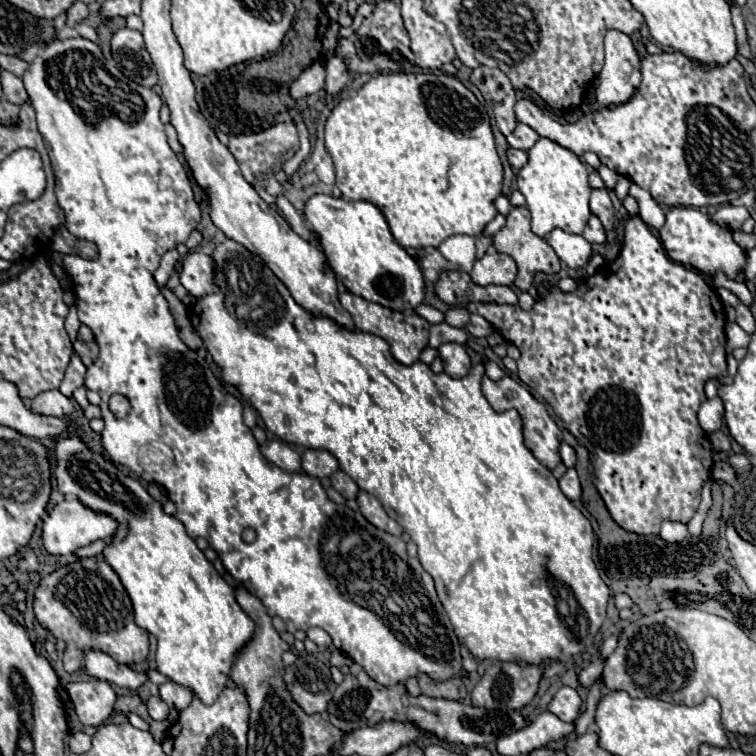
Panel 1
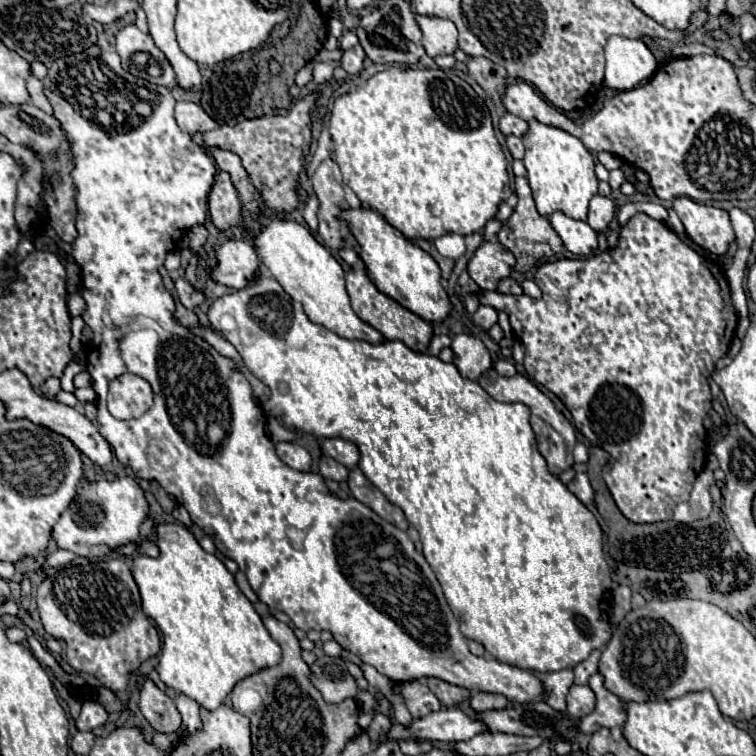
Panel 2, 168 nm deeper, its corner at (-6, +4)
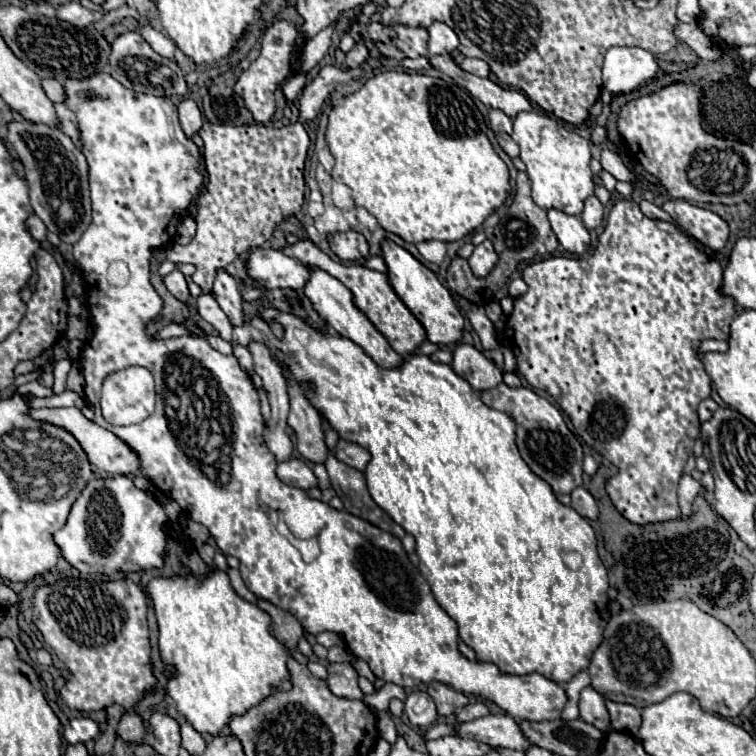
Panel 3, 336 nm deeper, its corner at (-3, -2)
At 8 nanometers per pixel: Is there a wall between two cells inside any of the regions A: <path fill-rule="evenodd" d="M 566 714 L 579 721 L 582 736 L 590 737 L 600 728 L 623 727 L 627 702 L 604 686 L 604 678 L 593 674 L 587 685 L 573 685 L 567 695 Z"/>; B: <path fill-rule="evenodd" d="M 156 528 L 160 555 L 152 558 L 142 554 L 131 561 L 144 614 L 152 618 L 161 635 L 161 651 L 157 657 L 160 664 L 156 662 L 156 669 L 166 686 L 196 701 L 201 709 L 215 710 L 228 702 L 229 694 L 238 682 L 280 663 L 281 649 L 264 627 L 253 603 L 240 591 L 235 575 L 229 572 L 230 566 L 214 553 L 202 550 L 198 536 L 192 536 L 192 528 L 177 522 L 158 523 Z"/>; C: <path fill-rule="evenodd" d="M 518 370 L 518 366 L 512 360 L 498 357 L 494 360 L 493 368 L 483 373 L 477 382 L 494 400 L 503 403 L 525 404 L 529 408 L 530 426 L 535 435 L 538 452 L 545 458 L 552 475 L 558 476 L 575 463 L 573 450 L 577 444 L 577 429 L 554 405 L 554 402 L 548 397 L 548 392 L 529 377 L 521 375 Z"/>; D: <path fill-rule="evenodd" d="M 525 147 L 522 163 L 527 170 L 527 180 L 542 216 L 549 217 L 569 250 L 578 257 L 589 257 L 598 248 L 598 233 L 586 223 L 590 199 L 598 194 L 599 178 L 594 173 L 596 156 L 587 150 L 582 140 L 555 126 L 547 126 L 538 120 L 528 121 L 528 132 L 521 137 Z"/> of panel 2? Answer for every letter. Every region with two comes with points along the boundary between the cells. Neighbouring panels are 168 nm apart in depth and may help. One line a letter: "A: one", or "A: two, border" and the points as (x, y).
A: two, border (587, 685), (595, 696), (595, 703), (592, 711), (583, 715), (578, 720)
B: one
C: two, border (493, 367), (500, 375), (511, 376), (518, 372)
D: two, border (549, 217), (554, 211), (561, 210), (575, 219), (585, 221)

